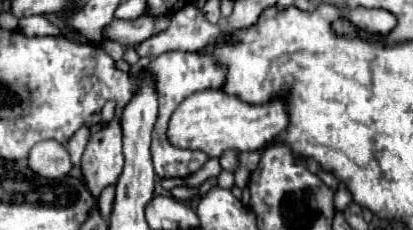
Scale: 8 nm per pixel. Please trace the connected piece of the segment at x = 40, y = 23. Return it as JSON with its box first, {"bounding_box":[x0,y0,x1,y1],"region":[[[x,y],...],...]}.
{"bounding_box":[20,16,62,36],"region":[[[24,16],[20,18],[20,32],[26,36],[58,36],[62,35],[62,30],[46,20],[44,16]]]}

